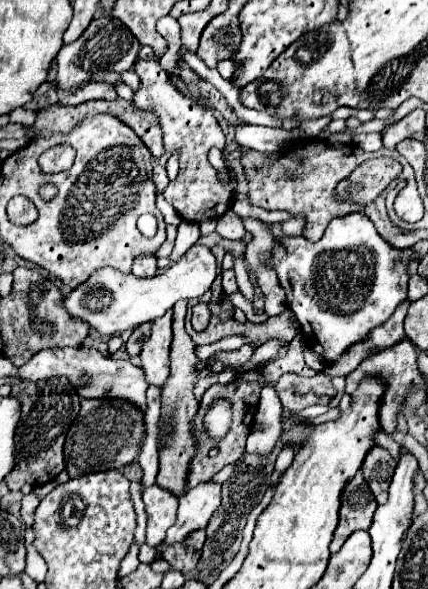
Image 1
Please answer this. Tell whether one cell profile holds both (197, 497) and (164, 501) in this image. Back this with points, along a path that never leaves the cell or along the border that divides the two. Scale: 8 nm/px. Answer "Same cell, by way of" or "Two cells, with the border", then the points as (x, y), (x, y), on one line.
Two cells, with the border (156, 548), (160, 546), (160, 544), (162, 544), (162, 542), (165, 540), (169, 527), (172, 527), (175, 524), (179, 504), (178, 498)

